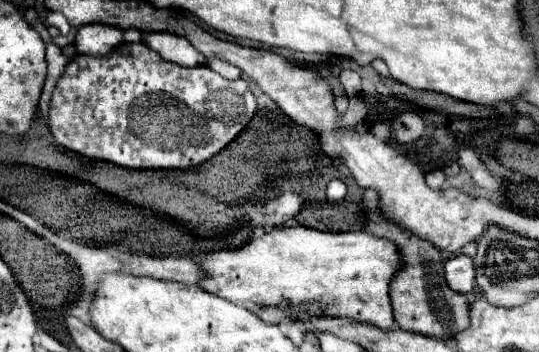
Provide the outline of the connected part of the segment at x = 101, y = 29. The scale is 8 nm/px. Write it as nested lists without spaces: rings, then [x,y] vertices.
[[[101,23],[84,25],[76,35],[76,49],[86,55],[106,55],[122,42],[121,29]]]

